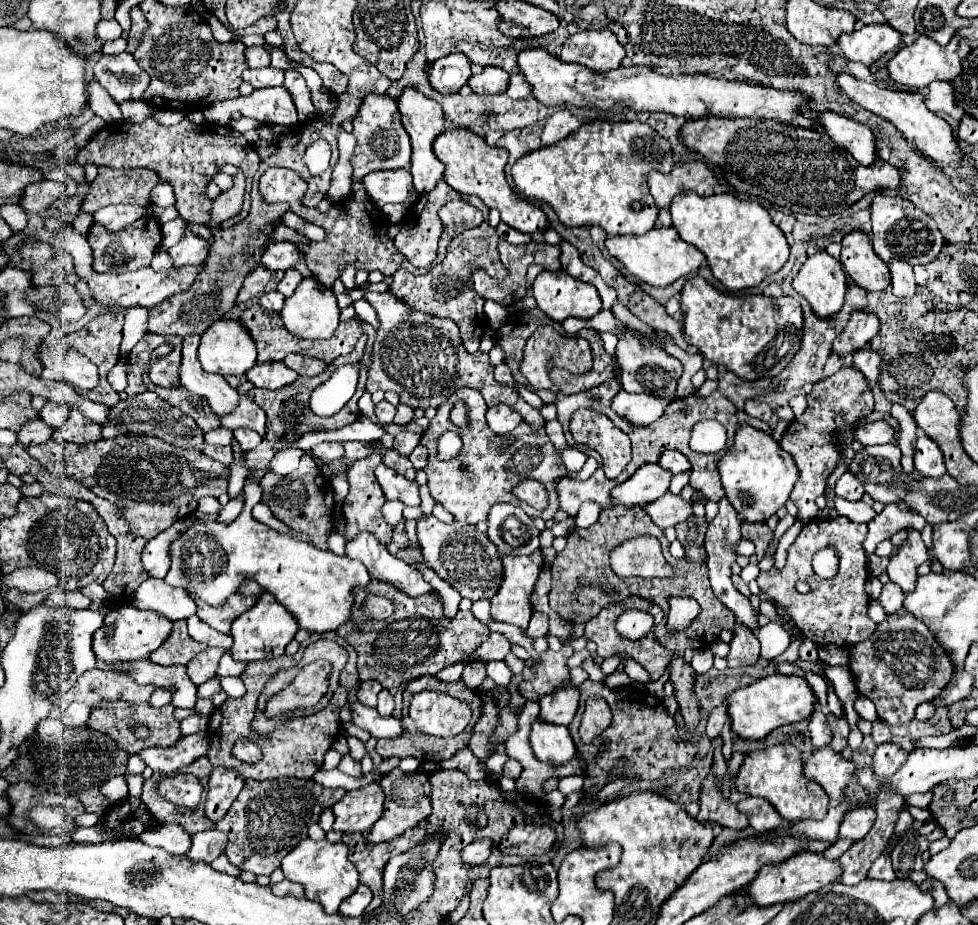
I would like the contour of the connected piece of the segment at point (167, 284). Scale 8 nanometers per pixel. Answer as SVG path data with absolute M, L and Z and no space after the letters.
M203 264L199 266L181 266L181 268L171 268L167 272L155 272L153 268L141 268L141 270L135 270L135 272L127 272L127 274L97 274L93 272L87 280L95 300L101 304L101 306L113 306L113 308L119 308L125 310L129 306L143 306L143 308L151 308L175 294L181 294L185 290L189 290L199 274L203 270Z

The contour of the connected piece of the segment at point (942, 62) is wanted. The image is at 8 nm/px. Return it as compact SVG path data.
M919 36L915 44L901 48L891 60L889 60L889 76L893 82L907 86L907 88L925 88L933 80L955 80L961 74L961 58L957 56L957 44L959 38L955 36L947 46L939 46L935 40Z

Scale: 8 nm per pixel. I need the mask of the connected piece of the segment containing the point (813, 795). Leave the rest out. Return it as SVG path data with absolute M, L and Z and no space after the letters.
M777 744L767 750L757 750L749 754L737 774L735 786L739 792L747 796L759 796L765 798L787 822L797 822L797 820L823 820L827 816L827 804L829 796L811 780L807 780L801 774L801 752L793 744Z

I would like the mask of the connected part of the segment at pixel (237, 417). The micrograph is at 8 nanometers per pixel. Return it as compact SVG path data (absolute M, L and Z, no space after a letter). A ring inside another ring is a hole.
M241 396L241 402L235 408L235 412L231 412L231 416L225 416L221 420L221 426L231 428L231 430L249 428L265 436L265 412L255 402L251 402L247 396Z

